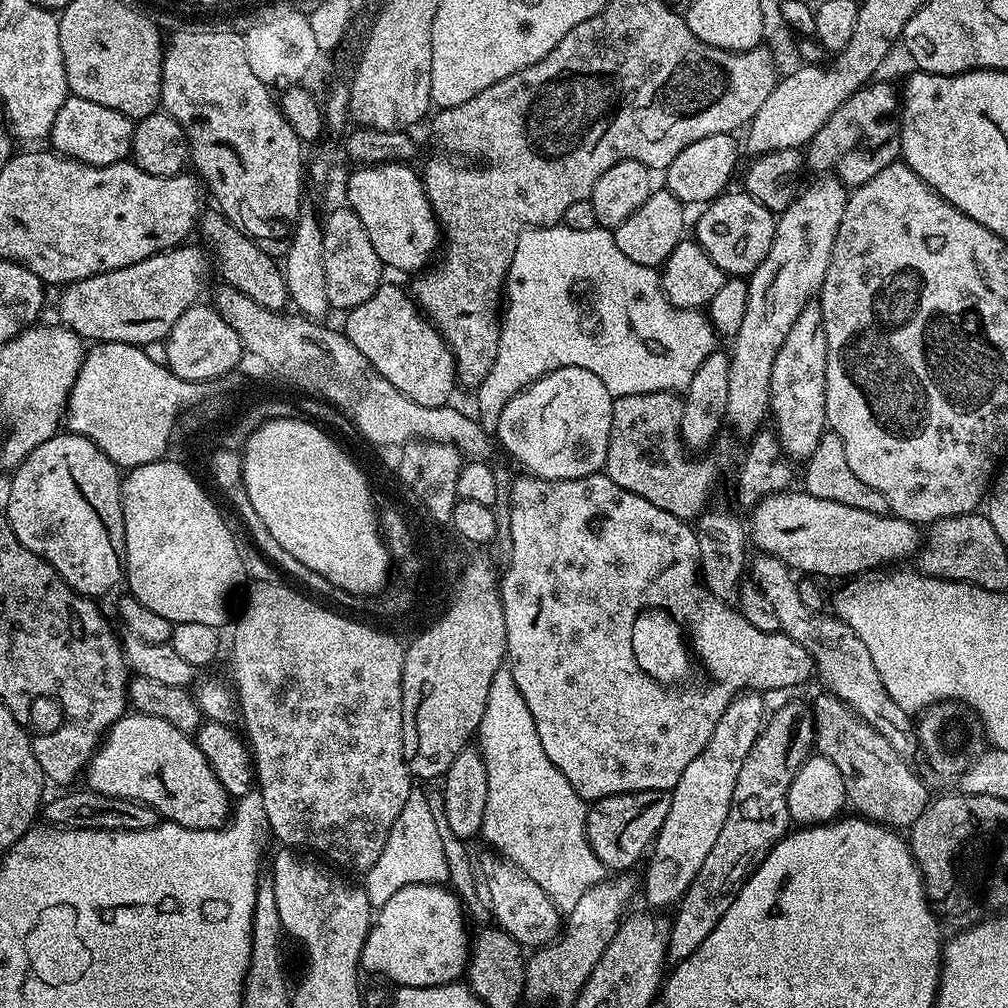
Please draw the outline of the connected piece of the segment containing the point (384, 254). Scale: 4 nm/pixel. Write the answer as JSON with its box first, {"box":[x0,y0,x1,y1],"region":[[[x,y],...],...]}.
{"box":[346,162,442,274],"region":[[[408,162],[357,167],[357,172],[348,180],[346,204],[366,228],[367,237],[370,238],[370,243],[374,246],[374,251],[378,254],[382,264],[389,269],[392,267],[400,272],[416,274],[429,267],[430,261],[437,255],[442,244],[442,233],[440,225],[436,222],[436,215],[432,213],[432,207],[424,193],[424,181],[418,175],[417,169],[415,172],[411,167],[413,165]]]}

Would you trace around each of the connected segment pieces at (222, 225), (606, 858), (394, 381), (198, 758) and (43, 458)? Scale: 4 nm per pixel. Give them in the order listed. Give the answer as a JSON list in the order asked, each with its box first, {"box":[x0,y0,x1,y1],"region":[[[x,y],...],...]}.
[{"box":[198,211,290,312],"region":[[[219,211],[210,212],[199,221],[198,232],[208,239],[207,247],[210,252],[210,247],[212,247],[211,255],[214,257],[215,267],[216,264],[220,267],[222,278],[220,280],[225,285],[237,288],[242,294],[248,295],[254,302],[258,302],[258,305],[264,306],[266,310],[284,312],[289,307],[290,299],[281,265],[267,252],[260,249],[249,236],[245,236],[233,224],[229,224]]]},{"box":[586,790,671,874],"region":[[[658,790],[645,792],[627,792],[610,798],[595,801],[588,809],[588,825],[586,834],[598,862],[605,869],[616,874],[624,874],[636,863],[645,859],[652,847],[652,841],[662,830],[662,822],[666,822],[666,814],[670,814],[671,795]]]},{"box":[343,282,458,408],"region":[[[384,282],[372,297],[343,318],[344,335],[362,350],[368,365],[382,374],[390,386],[402,390],[418,406],[442,408],[451,401],[448,399],[458,388],[458,381],[450,346],[405,289],[403,292],[398,285]]]},{"box":[87,711,230,830],"region":[[[133,711],[131,714],[121,716],[118,722],[109,726],[100,745],[96,747],[96,753],[88,760],[87,776],[87,787],[91,791],[114,798],[136,800],[140,804],[150,806],[156,811],[157,817],[183,828],[214,830],[225,827],[230,820],[229,794],[214,774],[214,770],[210,770],[206,754],[198,750],[191,735],[170,726],[170,722],[157,716]]]},{"box":[8,430,125,598],"region":[[[64,430],[38,446],[11,473],[8,524],[26,550],[34,550],[81,596],[101,598],[125,575],[124,511],[120,501],[121,469],[90,438]]]}]

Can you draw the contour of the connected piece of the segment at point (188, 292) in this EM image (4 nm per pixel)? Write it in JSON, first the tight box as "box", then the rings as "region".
{"box":[59,246,210,346],"region":[[[177,246],[162,252],[155,252],[153,256],[142,258],[142,262],[134,262],[118,270],[110,270],[85,280],[76,280],[72,284],[63,285],[61,292],[64,293],[60,296],[59,323],[63,327],[72,329],[77,336],[88,342],[143,346],[159,340],[167,341],[174,322],[178,322],[178,318],[182,318],[182,314],[186,314],[186,310],[199,301],[196,299],[200,296],[200,287],[204,284],[208,264],[210,268],[210,260],[203,247],[202,249],[188,247]]]}

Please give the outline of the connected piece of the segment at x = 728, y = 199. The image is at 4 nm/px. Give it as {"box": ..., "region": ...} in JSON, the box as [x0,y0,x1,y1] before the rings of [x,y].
{"box":[694,190,777,278],"region":[[[743,190],[725,191],[703,209],[696,220],[694,239],[722,271],[732,278],[747,278],[770,254],[777,217],[762,202]]]}

